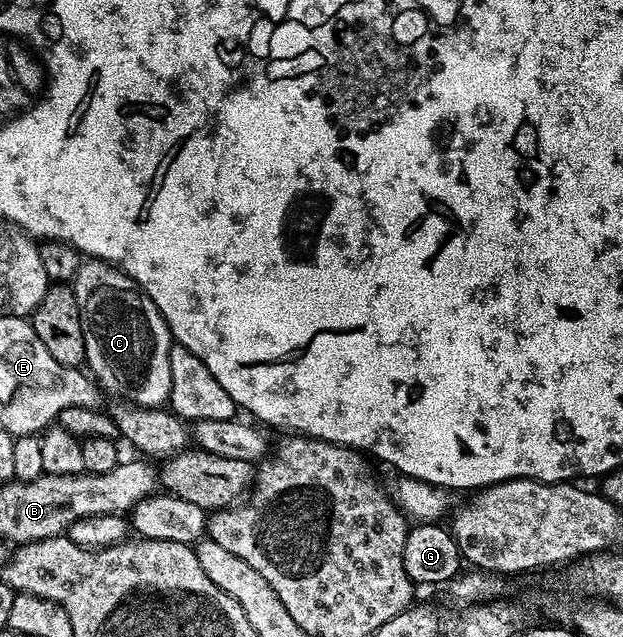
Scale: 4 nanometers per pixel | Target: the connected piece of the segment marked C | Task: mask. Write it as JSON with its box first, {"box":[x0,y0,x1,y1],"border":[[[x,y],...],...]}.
{"box":[71,259,171,409],"border":[[[96,259],[82,260],[79,271],[73,276],[71,284],[73,286],[75,299],[79,303],[79,319],[83,323],[83,343],[85,344],[84,364],[86,366],[89,365],[90,370],[88,369],[88,372],[95,378],[96,384],[100,386],[102,390],[107,389],[109,392],[114,393],[114,395],[117,396],[114,398],[131,405],[142,405],[144,409],[156,409],[164,406],[171,395],[171,351],[169,350],[171,334],[167,323],[163,319],[163,315],[157,310],[152,299],[149,298],[137,285],[137,282],[130,279],[120,267],[111,265],[107,261],[98,261]]]}

